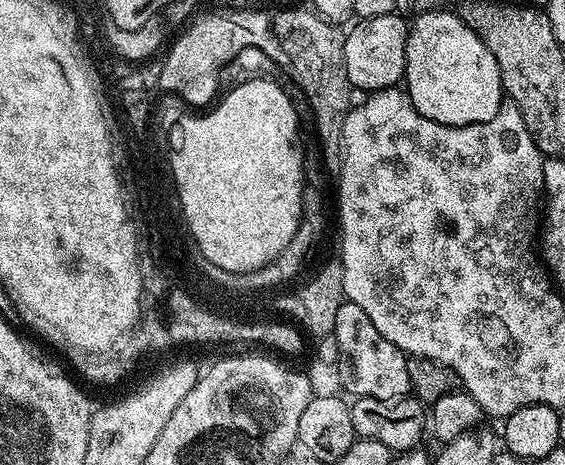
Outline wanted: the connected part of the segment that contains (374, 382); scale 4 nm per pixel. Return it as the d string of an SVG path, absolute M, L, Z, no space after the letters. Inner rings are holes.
M343 302L337 310L334 336L339 347L339 359L343 368L344 393L352 392L352 397L368 396L382 400L399 400L411 392L407 356L377 326L373 326L369 314L361 306Z

